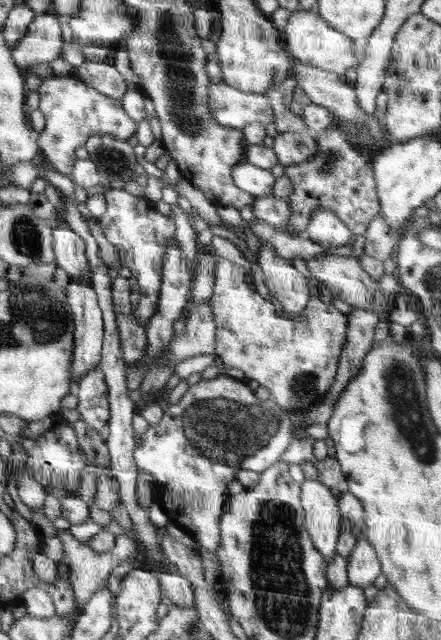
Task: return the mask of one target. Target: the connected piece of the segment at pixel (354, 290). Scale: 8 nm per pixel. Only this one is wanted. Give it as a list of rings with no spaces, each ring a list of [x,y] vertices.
[[[316,255],[306,261],[306,268],[317,282],[322,280],[332,286],[342,286],[344,294],[338,298],[341,301],[344,300],[345,303],[348,302],[348,305],[352,307],[373,311],[378,316],[383,312],[390,311],[393,307],[392,297],[384,296],[380,284],[370,278],[370,275],[360,265],[359,259],[352,255]]]

